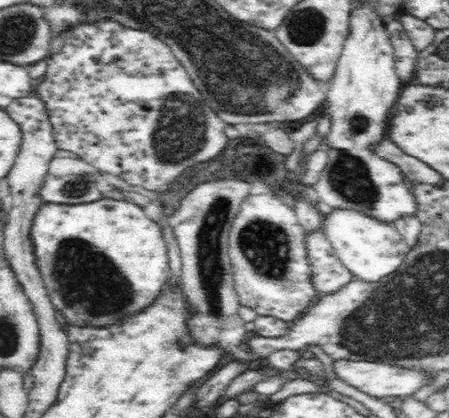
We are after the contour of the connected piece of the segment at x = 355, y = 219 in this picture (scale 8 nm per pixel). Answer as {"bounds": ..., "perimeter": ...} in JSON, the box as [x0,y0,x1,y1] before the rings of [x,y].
{"bounds":[323,212,411,284],"perimeter":[[[332,212],[325,216],[323,232],[332,245],[338,260],[345,270],[352,275],[352,280],[374,284],[394,272],[404,264],[411,248],[406,245],[402,235],[394,228],[384,226],[374,219],[354,212]]]}

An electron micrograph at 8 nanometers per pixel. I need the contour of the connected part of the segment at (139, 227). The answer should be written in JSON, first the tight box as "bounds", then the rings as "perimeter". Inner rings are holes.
{"bounds":[32,198,172,325],"perimeter":[[[102,198],[93,203],[75,205],[43,203],[38,216],[35,218],[32,236],[32,240],[35,241],[36,254],[39,256],[39,267],[43,273],[44,283],[47,285],[48,292],[51,293],[51,299],[58,312],[63,313],[63,316],[66,317],[66,320],[71,324],[81,324],[82,321],[87,321],[88,324],[94,325],[112,324],[114,320],[119,320],[122,316],[126,316],[126,314],[144,308],[148,302],[152,301],[154,296],[160,294],[160,290],[164,288],[164,286],[170,282],[170,278],[172,278],[172,271],[168,265],[168,246],[166,246],[166,240],[164,240],[162,226],[148,218],[144,213],[144,207],[140,208],[140,206],[136,206],[136,204],[132,204],[131,201],[125,199],[115,200]]]}

